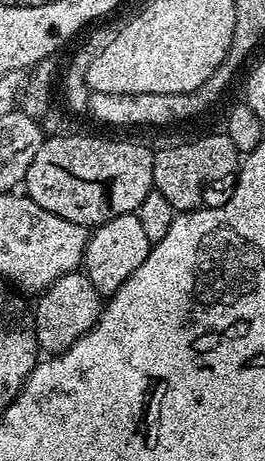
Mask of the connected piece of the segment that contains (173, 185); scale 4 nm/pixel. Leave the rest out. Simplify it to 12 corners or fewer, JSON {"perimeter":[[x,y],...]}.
{"perimeter":[[223,131],[167,145],[153,189],[176,211],[204,204],[210,181],[230,178],[241,154]]}

